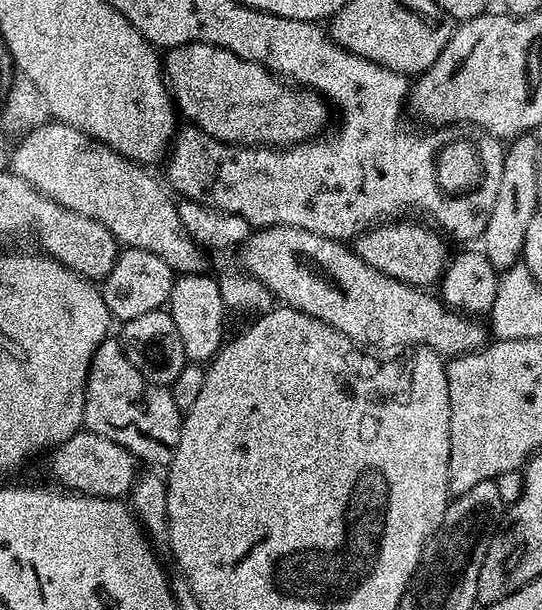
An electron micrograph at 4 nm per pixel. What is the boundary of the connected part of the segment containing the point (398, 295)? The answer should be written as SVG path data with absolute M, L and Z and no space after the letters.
M270 227L269 229L256 229L249 232L248 237L239 246L238 252L240 252L240 265L245 274L254 278L256 281L260 281L265 287L267 287L273 295L273 298L279 299L280 297L285 306L289 309L297 309L302 311L306 315L310 315L314 319L322 319L322 323L330 323L330 327L334 327L338 331L342 331L351 339L355 345L361 347L367 347L369 350L377 351L376 349L400 349L404 351L412 347L423 347L425 349L433 349L435 353L439 353L441 357L445 359L451 359L454 357L462 357L466 353L474 353L477 349L483 349L486 342L489 340L490 333L486 328L483 320L477 319L475 316L459 312L454 309L448 308L444 304L443 300L439 296L433 295L431 292L425 291L423 288L415 285L407 285L402 283L398 279L394 279L390 275L386 275L382 271L378 271L374 267L370 267L367 263L356 254L345 242L335 241L330 239L326 235L314 235L314 231L302 231L302 227Z

